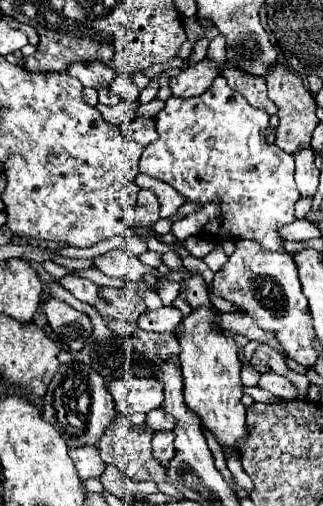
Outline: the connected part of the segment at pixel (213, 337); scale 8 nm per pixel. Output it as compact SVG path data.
M196 308L184 320L180 336L180 366L184 374L184 400L186 406L200 418L200 424L216 438L222 450L240 452L238 444L248 438L246 428L246 408L242 404L244 386L240 382L242 362L238 360L238 348L234 338L222 336L220 330L210 328L218 310L216 308Z

